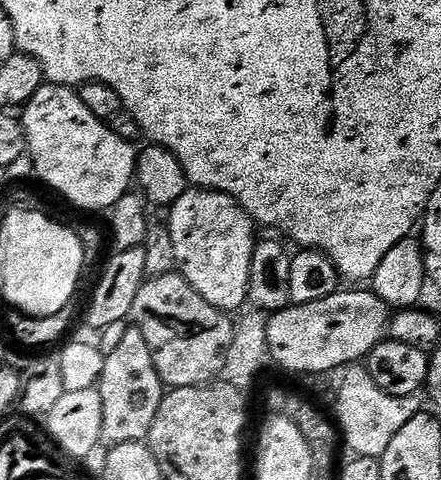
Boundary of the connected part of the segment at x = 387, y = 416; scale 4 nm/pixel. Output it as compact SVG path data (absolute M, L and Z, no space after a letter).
M352 365L343 372L340 379L340 388L336 391L336 415L342 443L352 450L353 456L365 455L371 459L379 459L386 453L386 445L394 441L394 433L410 421L418 413L418 407L412 404L411 398L399 399L374 385L374 377L370 377L367 366Z

